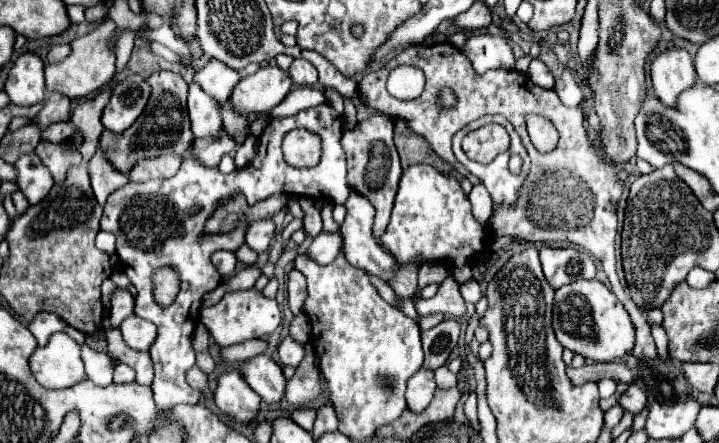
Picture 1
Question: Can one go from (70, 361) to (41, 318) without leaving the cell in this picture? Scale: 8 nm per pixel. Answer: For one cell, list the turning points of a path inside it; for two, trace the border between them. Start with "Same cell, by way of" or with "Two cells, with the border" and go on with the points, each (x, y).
Two cells, with the border (37, 346), (46, 345), (46, 343), (49, 341), (49, 338), (51, 337), (51, 334), (63, 332)

